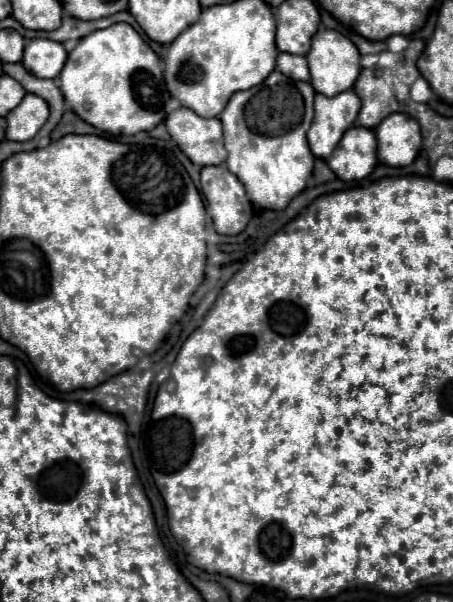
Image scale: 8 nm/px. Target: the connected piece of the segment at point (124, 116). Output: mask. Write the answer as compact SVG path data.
M115 23L83 37L59 73L59 87L69 107L83 121L111 135L151 131L165 119L163 63L127 23Z

